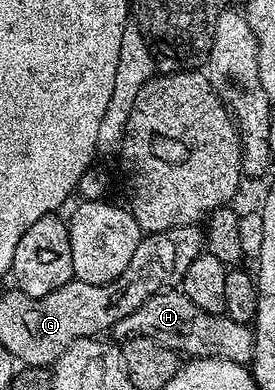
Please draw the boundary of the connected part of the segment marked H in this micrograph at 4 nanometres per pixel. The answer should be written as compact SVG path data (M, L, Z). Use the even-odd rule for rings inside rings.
M167 291L152 295L139 310L116 323L112 333L121 339L147 337L179 354L187 353L190 359L219 357L225 361L235 361L238 365L246 365L254 360L254 330L247 322L245 325L230 316L197 309L192 299L180 291Z

